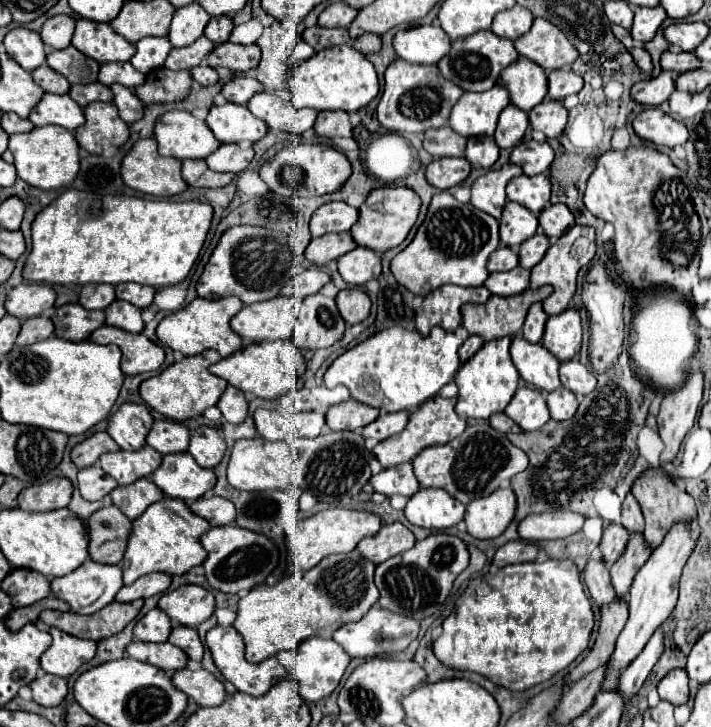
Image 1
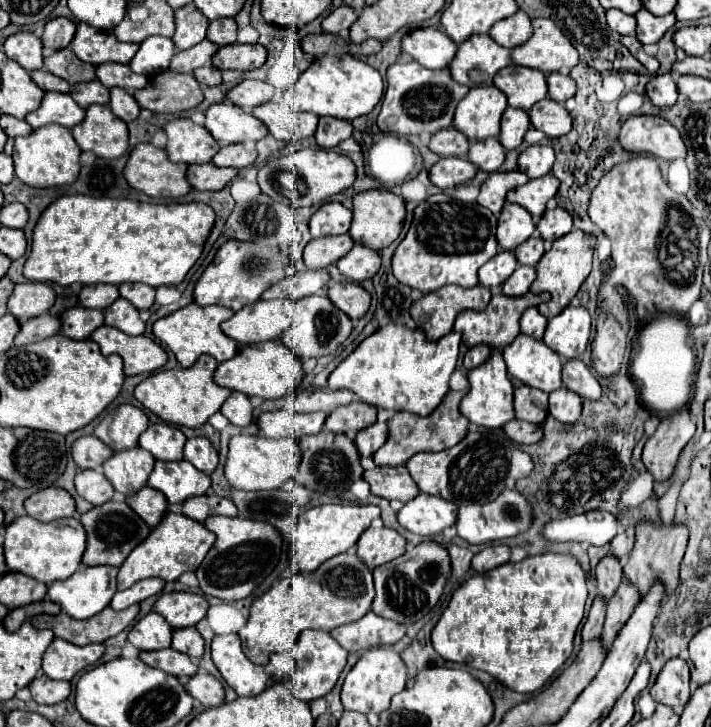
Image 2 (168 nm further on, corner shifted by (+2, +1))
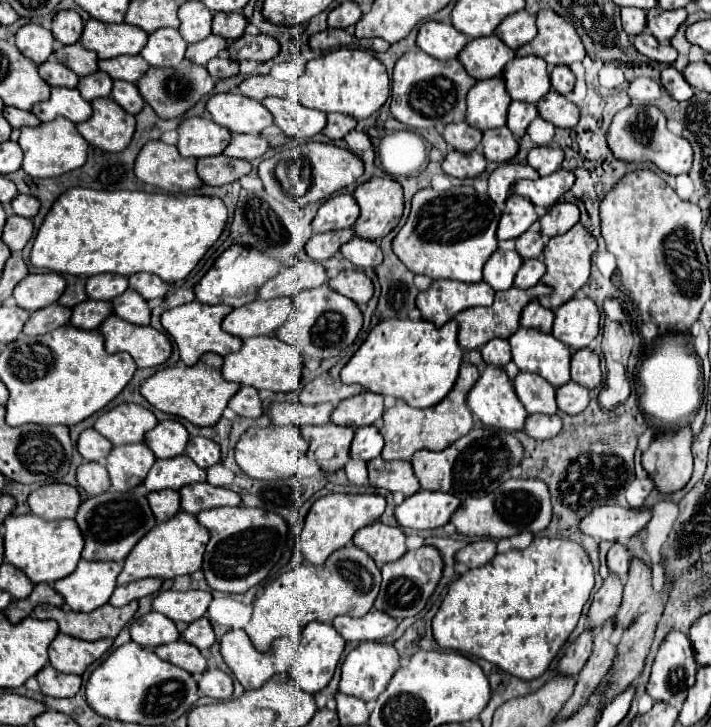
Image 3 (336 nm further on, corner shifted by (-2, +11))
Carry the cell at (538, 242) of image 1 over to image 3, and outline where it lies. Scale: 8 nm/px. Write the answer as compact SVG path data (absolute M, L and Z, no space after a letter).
M527 230L515 240L515 250L523 256L523 260L539 258L543 254L543 236L537 230Z

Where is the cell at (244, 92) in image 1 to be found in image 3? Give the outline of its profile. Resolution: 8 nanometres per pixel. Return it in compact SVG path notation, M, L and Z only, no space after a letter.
M249 76L239 86L241 94L253 100L263 100L267 96L285 96L285 84L273 80L271 76Z

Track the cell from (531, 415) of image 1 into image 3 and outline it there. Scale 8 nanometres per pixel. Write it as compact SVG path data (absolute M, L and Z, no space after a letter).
M519 372L513 380L515 392L521 400L521 404L525 406L525 410L529 414L555 414L557 412L557 404L555 404L555 388L545 382L541 376L537 374L527 374L527 372Z

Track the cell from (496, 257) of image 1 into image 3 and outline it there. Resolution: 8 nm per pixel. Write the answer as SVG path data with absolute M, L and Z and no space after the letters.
M497 250L483 268L483 280L493 290L507 290L513 286L513 278L521 266L521 256L515 250Z

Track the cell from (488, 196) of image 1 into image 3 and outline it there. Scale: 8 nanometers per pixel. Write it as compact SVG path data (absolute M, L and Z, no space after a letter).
M501 164L489 176L489 196L499 208L503 208L511 184L515 184L521 178L537 180L537 176L539 174L529 164Z

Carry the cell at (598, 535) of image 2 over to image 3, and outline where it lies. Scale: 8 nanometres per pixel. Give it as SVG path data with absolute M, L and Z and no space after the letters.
M601 506L595 508L585 520L581 520L581 530L597 540L625 542L637 532L641 532L651 520L651 510L631 510L621 506Z

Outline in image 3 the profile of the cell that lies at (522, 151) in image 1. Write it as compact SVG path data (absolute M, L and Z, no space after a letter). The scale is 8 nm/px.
M541 146L541 148L533 148L529 152L529 166L533 166L539 176L549 176L555 170L561 168L563 162L563 150L561 148L551 148L551 146Z

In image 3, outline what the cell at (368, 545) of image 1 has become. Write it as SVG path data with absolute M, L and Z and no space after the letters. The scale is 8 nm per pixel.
M381 522L361 528L353 536L353 544L357 548L365 550L375 560L377 566L383 566L387 562L395 562L407 552L403 530L393 528L393 526L385 526Z

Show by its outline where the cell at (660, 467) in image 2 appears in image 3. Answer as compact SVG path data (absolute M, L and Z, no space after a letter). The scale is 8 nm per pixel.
M681 428L681 432L667 432L667 434L659 434L647 452L643 452L643 468L649 474L649 478L653 480L655 488L665 496L665 494L673 494L681 488L685 488L685 484L691 478L693 472L693 456L691 456L691 442L693 442L693 434L691 428Z

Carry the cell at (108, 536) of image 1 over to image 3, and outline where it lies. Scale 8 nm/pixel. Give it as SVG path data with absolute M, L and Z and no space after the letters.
M141 484L127 492L107 490L99 496L85 500L79 506L75 522L79 524L79 530L85 540L85 548L83 548L85 560L123 562L131 552L131 548L137 544L137 540L143 538L155 526L155 516L147 504L145 486Z

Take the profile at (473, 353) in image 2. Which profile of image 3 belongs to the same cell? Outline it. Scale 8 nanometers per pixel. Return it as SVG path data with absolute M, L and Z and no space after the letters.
M503 338L491 340L491 342L487 342L487 344L481 348L481 354L483 354L483 360L485 360L487 364L505 366L505 364L511 360L509 340L503 340Z

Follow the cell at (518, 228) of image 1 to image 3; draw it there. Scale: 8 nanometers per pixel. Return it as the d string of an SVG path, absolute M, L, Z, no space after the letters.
M517 194L509 196L503 216L499 220L497 240L509 240L509 238L521 236L535 220L537 220L535 206L529 200L525 200L523 196L517 196Z

